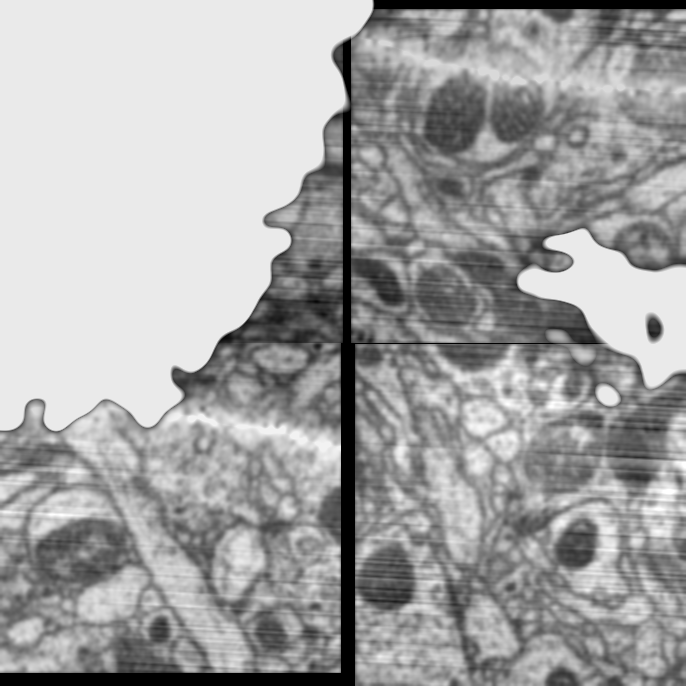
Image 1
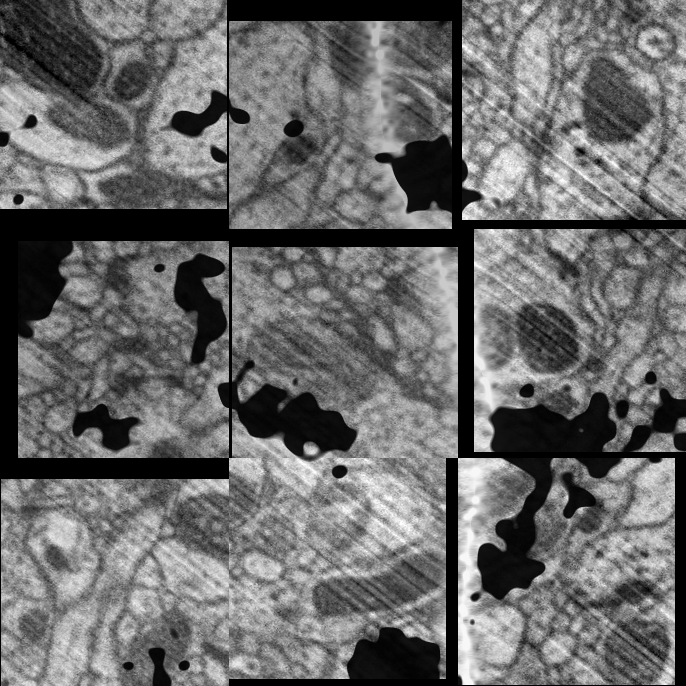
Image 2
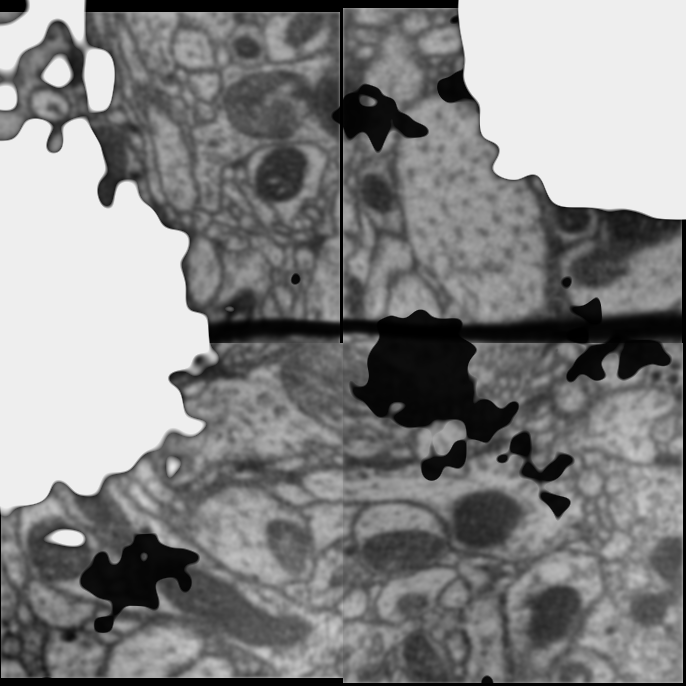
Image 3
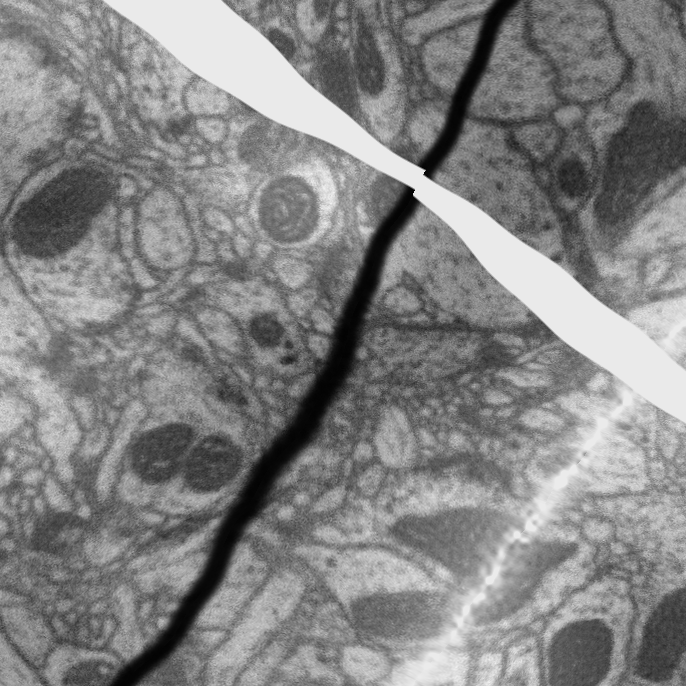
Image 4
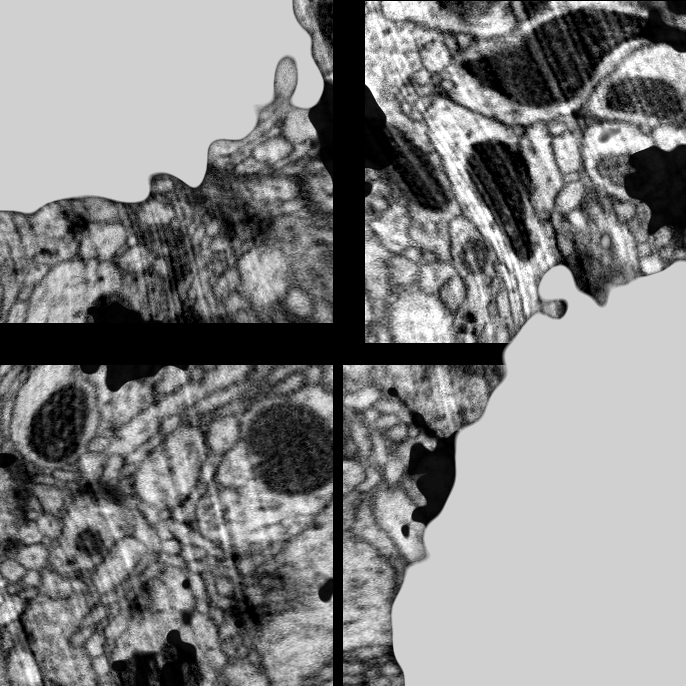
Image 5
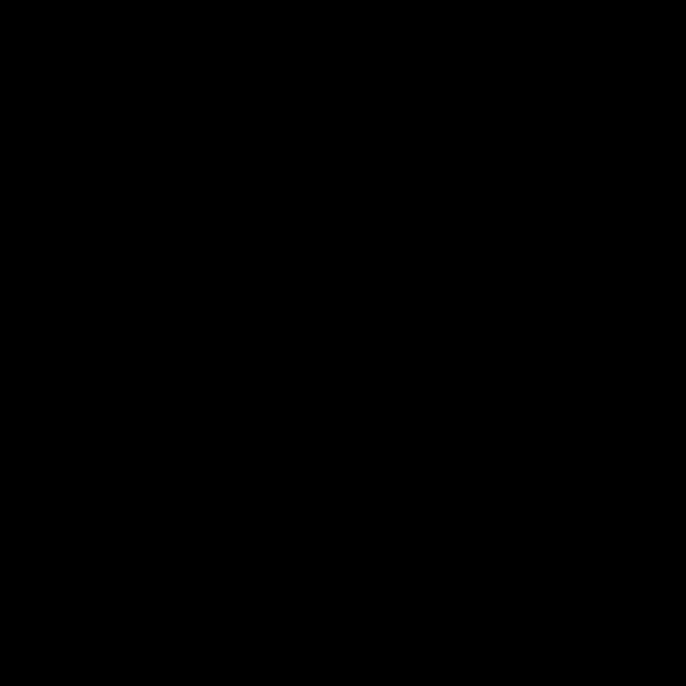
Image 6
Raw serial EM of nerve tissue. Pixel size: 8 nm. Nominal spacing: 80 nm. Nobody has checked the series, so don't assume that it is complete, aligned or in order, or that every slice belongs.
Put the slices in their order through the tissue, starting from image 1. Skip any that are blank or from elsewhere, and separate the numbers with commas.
1, 2, 3, 4, 5

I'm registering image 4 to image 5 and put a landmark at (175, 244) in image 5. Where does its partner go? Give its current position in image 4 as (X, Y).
(482, 402)

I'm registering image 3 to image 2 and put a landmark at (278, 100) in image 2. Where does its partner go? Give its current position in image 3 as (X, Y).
(415, 163)

